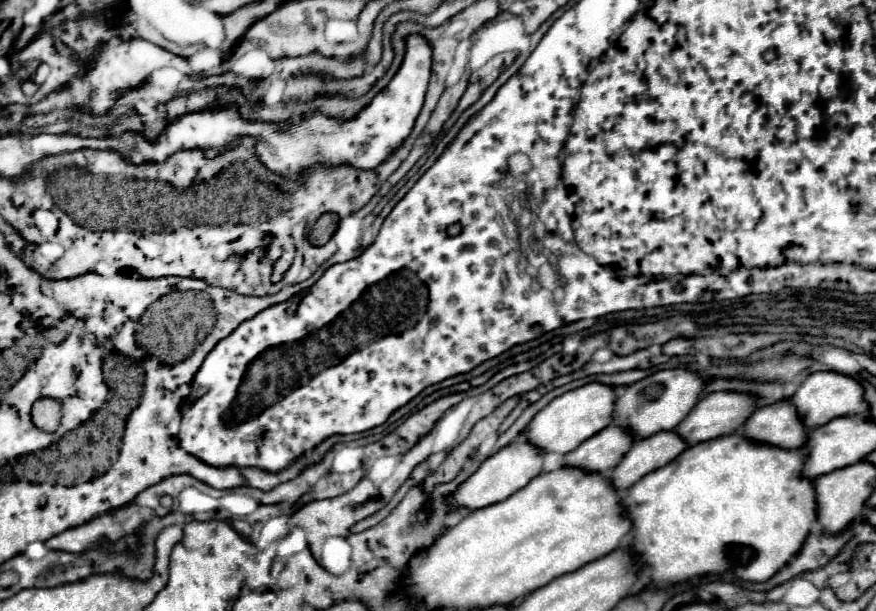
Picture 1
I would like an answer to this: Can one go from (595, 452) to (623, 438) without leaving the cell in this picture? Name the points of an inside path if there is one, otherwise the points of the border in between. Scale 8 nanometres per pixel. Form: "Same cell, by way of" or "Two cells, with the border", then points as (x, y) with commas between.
Same cell, by way of (609, 444)

